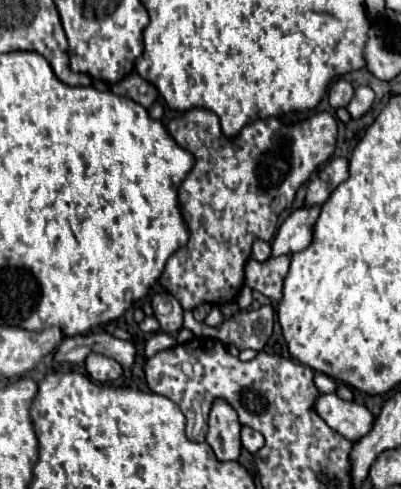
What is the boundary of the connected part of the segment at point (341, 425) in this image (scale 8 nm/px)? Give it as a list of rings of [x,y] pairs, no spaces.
[[[335,393],[315,399],[317,415],[337,433],[351,441],[359,441],[373,427],[373,415],[367,407],[355,401],[343,401]]]

